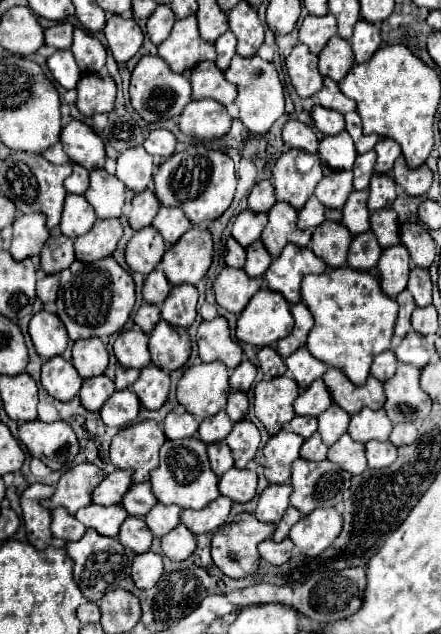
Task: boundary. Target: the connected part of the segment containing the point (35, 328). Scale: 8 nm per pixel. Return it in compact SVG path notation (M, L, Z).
M39 311L29 321L29 335L39 357L49 359L61 355L67 347L67 331L55 313Z

